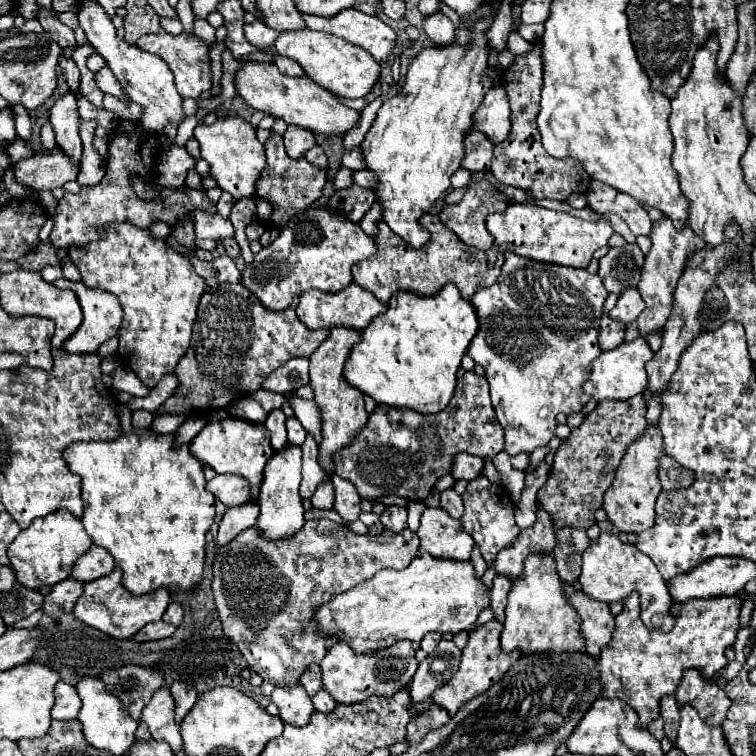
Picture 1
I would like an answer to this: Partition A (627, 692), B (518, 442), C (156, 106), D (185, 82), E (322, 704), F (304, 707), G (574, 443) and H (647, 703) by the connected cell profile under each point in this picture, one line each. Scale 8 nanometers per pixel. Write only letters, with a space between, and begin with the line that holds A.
A H
B
C
D
E
F
G

